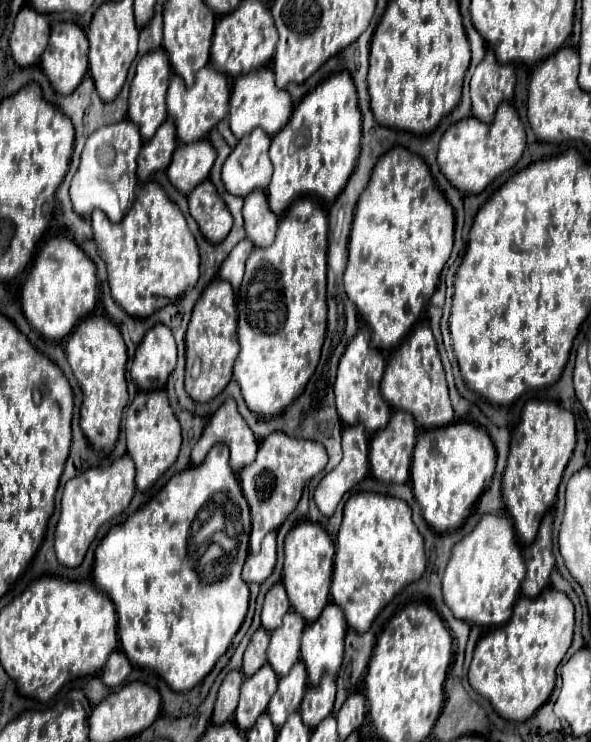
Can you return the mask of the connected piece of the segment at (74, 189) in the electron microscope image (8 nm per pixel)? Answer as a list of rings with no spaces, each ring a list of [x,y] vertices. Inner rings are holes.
[[[131,119],[101,127],[87,139],[81,153],[79,169],[71,181],[71,203],[75,213],[87,217],[93,209],[103,209],[113,221],[119,221],[125,215],[125,211],[121,211],[119,207],[119,197],[115,195],[113,187],[119,183],[123,173],[127,173],[131,179],[135,177],[135,159],[139,155],[141,143],[143,141],[137,125]]]

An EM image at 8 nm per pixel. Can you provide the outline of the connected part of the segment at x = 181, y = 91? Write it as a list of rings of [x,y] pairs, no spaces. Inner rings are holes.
[[[207,65],[197,73],[195,85],[185,87],[185,81],[179,75],[173,75],[167,91],[167,113],[175,121],[177,137],[181,143],[193,143],[197,139],[205,139],[223,117],[227,117],[229,111],[229,79],[221,75],[213,65]]]

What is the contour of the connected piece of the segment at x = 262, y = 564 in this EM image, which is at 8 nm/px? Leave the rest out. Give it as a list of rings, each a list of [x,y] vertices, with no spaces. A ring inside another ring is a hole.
[[[267,533],[261,545],[259,553],[251,553],[243,565],[243,581],[245,583],[263,583],[277,561],[277,543],[275,543],[275,533]]]

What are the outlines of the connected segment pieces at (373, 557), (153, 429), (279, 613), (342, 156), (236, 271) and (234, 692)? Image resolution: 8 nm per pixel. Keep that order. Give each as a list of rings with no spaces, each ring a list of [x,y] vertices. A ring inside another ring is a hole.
[[[369,491],[351,495],[343,507],[331,577],[331,599],[343,609],[347,625],[357,633],[365,633],[379,611],[423,573],[423,537],[411,519],[409,505],[399,497]]]
[[[163,389],[139,391],[127,407],[125,415],[125,435],[127,435],[127,453],[137,467],[137,489],[147,491],[177,459],[181,449],[181,425],[169,405],[169,397]]]
[[[275,583],[265,595],[263,613],[261,613],[261,625],[267,631],[273,631],[275,627],[281,625],[281,619],[283,619],[285,611],[289,611],[289,609],[291,609],[291,605],[289,605],[283,583]]]
[[[341,71],[323,83],[319,83],[313,91],[309,91],[303,101],[295,107],[289,123],[271,137],[271,149],[269,149],[269,159],[273,163],[273,179],[267,187],[267,199],[269,207],[275,215],[283,215],[287,207],[291,205],[293,197],[299,193],[317,193],[323,197],[327,203],[333,203],[337,195],[343,191],[349,175],[355,169],[357,157],[359,157],[359,147],[361,147],[361,111],[357,105],[357,89],[353,83],[353,77],[349,71]],[[303,131],[307,135],[307,143],[297,147],[293,141],[297,133]]]
[[[243,239],[241,243],[237,243],[237,247],[233,247],[229,257],[221,265],[219,277],[227,279],[235,289],[241,285],[241,279],[243,279],[243,273],[245,273],[245,263],[247,263],[251,249],[253,249],[253,243],[249,239]]]
[[[229,671],[229,675],[223,679],[219,693],[217,693],[217,701],[215,701],[213,723],[225,723],[233,717],[233,711],[237,709],[241,681],[243,681],[241,671]]]

